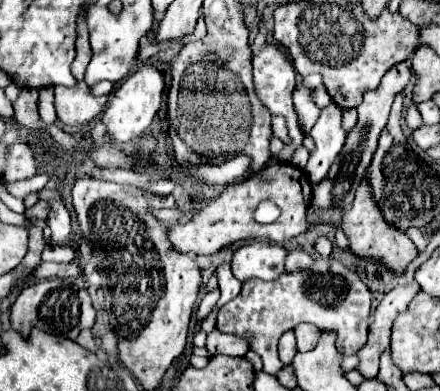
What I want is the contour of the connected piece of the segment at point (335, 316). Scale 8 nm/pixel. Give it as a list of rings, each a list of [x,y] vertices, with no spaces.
[[[318,257],[308,271],[284,273],[280,279],[262,281],[248,279],[242,283],[242,291],[236,299],[228,301],[218,311],[216,329],[250,341],[250,351],[262,357],[264,373],[276,373],[284,364],[276,359],[276,343],[284,331],[294,329],[298,323],[314,323],[320,329],[332,329],[338,333],[336,347],[344,355],[354,355],[366,345],[368,321],[370,321],[372,293],[360,281],[358,273],[348,269],[340,259]]]

